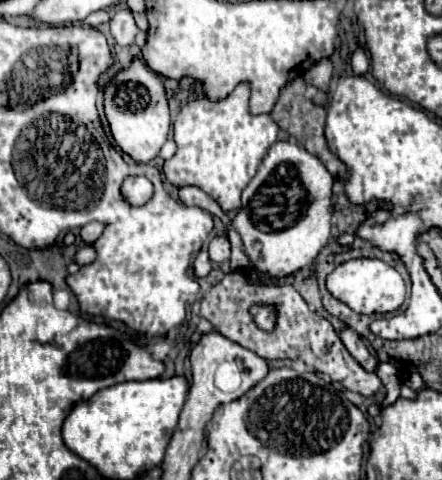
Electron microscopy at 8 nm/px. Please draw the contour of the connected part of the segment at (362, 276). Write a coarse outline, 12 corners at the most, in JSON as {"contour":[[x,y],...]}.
{"contour":[[352,259],[328,275],[336,299],[358,313],[404,303],[402,275],[380,259]]}

